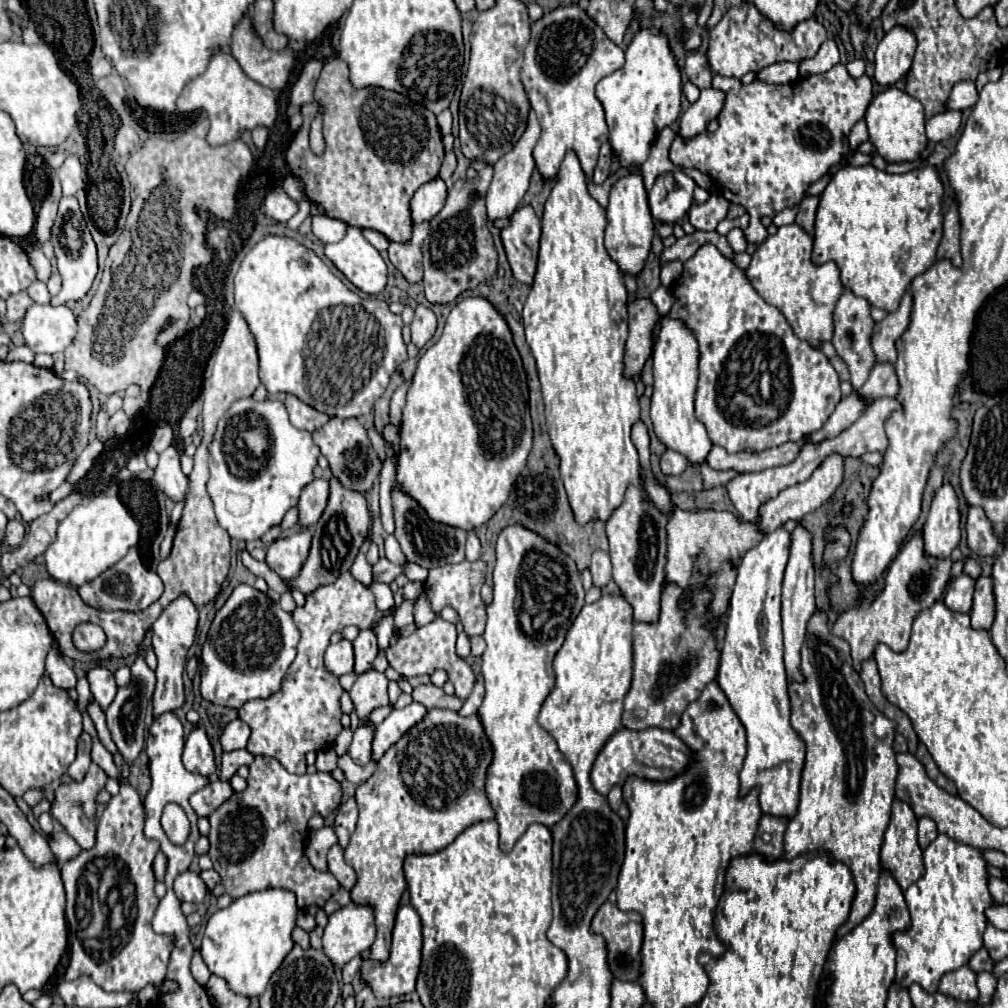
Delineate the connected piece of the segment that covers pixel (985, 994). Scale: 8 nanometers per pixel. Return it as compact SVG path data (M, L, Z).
M980 972L978 974L980 998L976 1000L976 1004L986 1004L986 1000L990 1000L990 996L994 994L994 988L996 988L996 978L990 972Z

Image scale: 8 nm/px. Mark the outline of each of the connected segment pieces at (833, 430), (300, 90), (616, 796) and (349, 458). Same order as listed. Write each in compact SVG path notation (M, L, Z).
M854 392L844 398L834 414L830 416L830 420L824 424L824 428L816 434L806 436L804 440L824 440L826 436L836 436L838 432L842 432L842 428L846 428L846 424L850 424L850 420L858 418L858 412L862 412L862 408L868 408L868 404L862 404L862 400L858 400L858 396L854 396Z
M310 60L304 64L304 68L302 68L296 84L292 86L292 92L290 92L290 102L294 106L302 106L302 104L314 100L312 94L314 94L314 86L320 76L320 70L322 70L320 60Z
M614 786L610 792L608 792L608 802L610 802L610 808L622 816L624 820L628 820L630 812L628 812L628 806L624 804L624 798L622 798L622 786Z
M330 418L322 428L312 432L312 438L318 444L322 456L326 456L326 460L330 462L332 474L342 484L346 484L346 488L354 488L358 492L366 492L372 488L372 484L376 482L376 478L382 470L382 462L376 456L364 426L356 418L346 418L346 420Z

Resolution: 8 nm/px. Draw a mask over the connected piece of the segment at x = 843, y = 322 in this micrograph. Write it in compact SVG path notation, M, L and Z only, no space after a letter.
M848 288L842 292L836 310L834 310L834 338L832 344L836 348L836 352L842 356L842 360L848 364L850 368L850 384L852 388L860 388L866 378L870 376L876 360L874 360L874 352L870 348L870 332L874 328L874 320L870 318L870 304L858 296L854 296Z

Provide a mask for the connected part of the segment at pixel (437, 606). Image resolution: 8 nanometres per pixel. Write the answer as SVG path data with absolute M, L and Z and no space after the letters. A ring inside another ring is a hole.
M462 560L458 564L446 564L446 566L432 568L428 580L424 582L424 592L432 604L432 612L440 614L444 606L450 606L458 612L464 632L468 636L480 636L486 626L486 604L480 598L480 588L484 584L484 576L486 576L486 562L482 562L482 560L476 560L476 562Z

